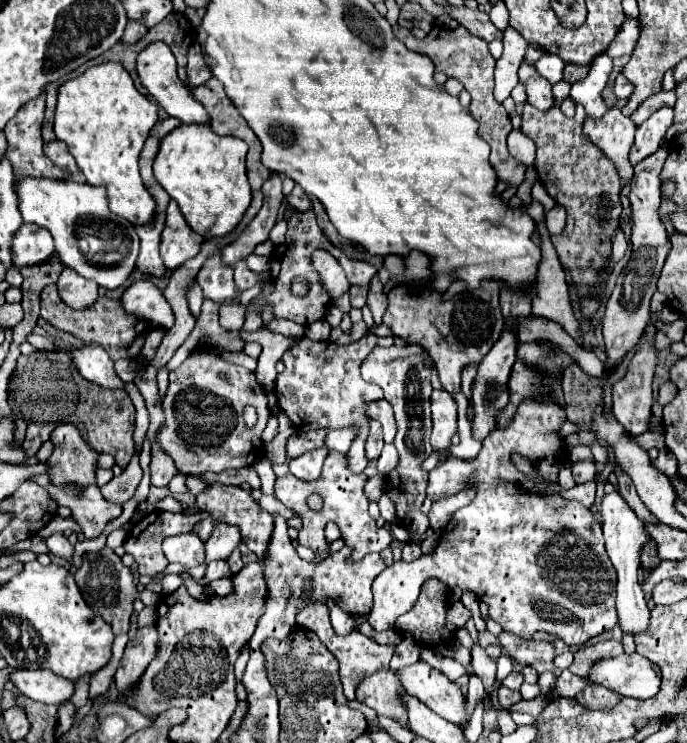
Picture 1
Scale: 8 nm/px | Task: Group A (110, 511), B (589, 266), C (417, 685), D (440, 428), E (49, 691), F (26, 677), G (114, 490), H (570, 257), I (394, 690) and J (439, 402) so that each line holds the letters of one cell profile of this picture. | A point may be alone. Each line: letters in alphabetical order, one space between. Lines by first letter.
A
B H
C
D J
E F
G
I

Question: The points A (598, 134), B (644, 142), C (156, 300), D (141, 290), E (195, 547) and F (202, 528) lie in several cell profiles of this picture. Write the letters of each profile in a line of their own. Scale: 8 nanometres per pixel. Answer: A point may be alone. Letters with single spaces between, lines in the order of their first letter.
A
B
C D
E
F

